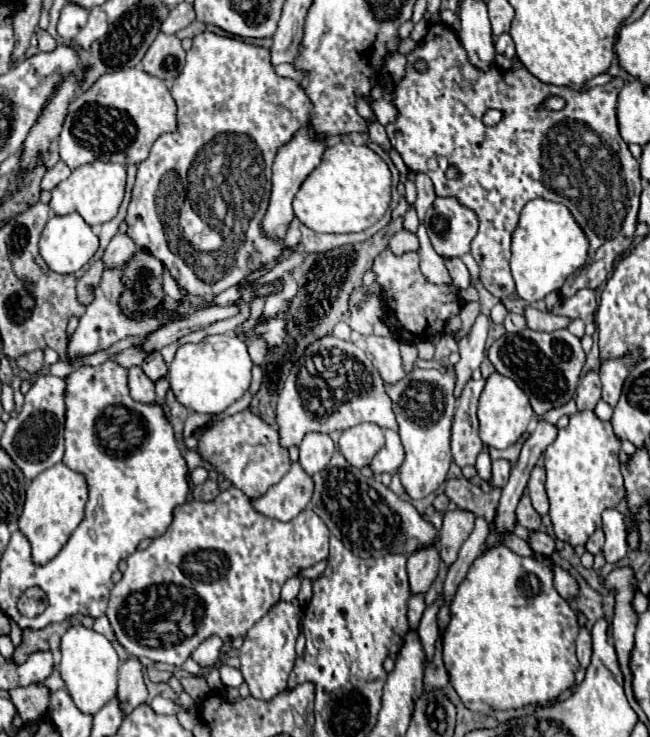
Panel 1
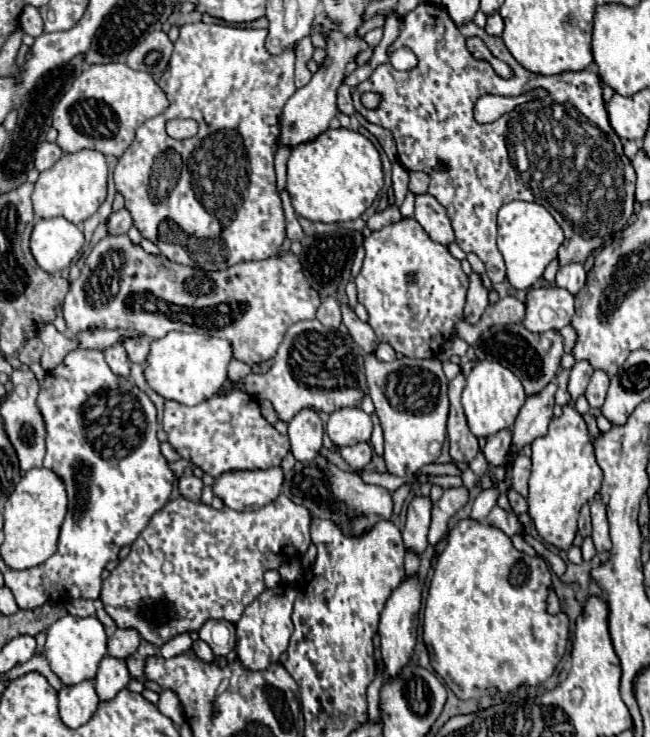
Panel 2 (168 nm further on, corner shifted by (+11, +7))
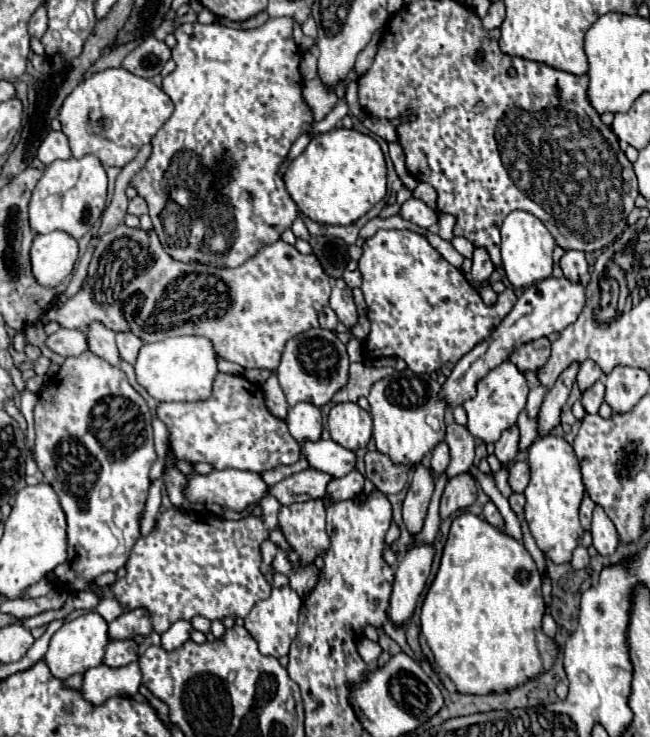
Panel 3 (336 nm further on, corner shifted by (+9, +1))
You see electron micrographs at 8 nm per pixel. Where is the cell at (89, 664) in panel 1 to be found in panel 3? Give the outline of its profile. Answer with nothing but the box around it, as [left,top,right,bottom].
[45,611,109,681]

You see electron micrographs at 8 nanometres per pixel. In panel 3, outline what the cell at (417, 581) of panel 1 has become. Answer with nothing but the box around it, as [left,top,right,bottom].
[403,465,433,535]

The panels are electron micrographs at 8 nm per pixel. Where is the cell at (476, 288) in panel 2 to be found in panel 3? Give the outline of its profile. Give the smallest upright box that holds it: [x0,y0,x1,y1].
[471,249,495,287]

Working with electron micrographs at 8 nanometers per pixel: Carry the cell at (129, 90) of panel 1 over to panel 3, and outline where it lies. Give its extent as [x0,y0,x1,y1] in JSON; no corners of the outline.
[59,67,173,167]

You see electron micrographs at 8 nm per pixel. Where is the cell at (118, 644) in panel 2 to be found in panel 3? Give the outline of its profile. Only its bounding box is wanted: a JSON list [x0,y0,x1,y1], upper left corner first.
[109,609,151,641]

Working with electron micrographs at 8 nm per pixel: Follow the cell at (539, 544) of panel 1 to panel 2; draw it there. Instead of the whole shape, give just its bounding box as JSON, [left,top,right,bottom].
[487,507,523,537]

